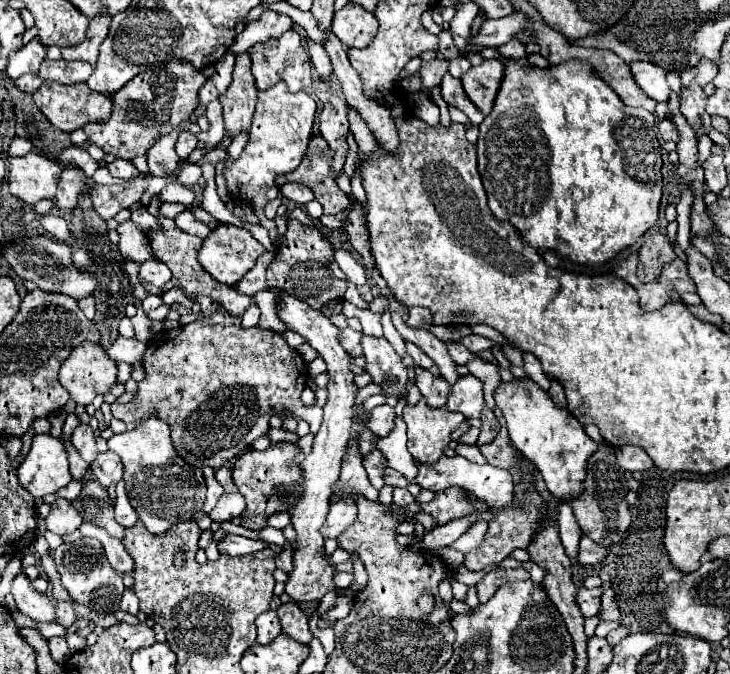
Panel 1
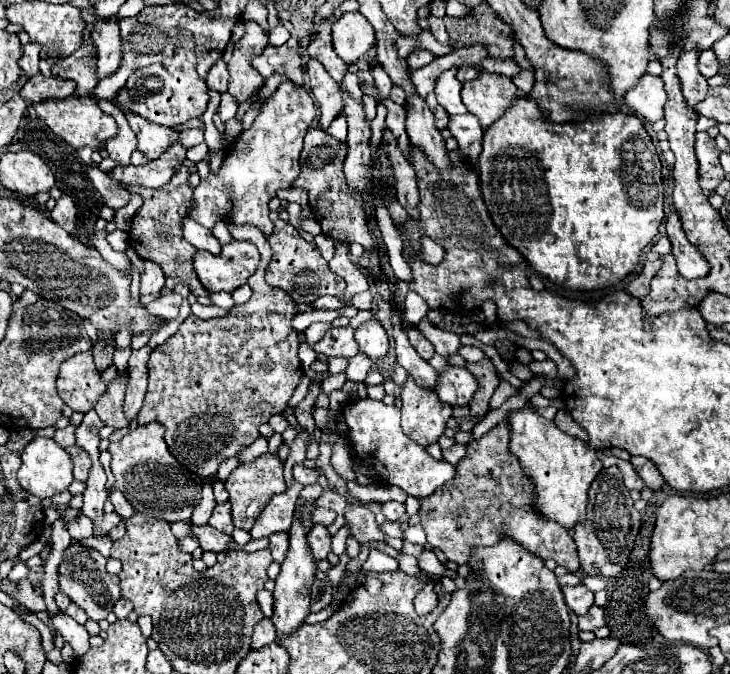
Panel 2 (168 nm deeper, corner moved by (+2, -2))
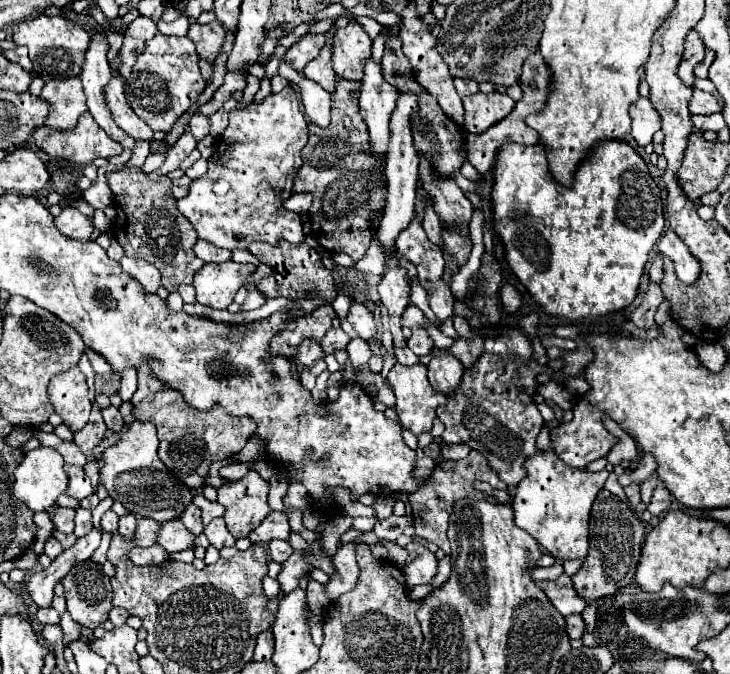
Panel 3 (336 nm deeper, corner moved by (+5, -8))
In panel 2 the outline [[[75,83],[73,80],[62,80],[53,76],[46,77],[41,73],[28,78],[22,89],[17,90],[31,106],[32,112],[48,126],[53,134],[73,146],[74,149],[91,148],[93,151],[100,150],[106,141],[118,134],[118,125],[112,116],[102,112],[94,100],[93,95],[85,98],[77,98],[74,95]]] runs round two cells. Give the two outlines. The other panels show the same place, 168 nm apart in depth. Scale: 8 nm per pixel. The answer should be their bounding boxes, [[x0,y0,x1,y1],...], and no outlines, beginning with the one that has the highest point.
[[17,73,74,105],[31,95,118,151]]

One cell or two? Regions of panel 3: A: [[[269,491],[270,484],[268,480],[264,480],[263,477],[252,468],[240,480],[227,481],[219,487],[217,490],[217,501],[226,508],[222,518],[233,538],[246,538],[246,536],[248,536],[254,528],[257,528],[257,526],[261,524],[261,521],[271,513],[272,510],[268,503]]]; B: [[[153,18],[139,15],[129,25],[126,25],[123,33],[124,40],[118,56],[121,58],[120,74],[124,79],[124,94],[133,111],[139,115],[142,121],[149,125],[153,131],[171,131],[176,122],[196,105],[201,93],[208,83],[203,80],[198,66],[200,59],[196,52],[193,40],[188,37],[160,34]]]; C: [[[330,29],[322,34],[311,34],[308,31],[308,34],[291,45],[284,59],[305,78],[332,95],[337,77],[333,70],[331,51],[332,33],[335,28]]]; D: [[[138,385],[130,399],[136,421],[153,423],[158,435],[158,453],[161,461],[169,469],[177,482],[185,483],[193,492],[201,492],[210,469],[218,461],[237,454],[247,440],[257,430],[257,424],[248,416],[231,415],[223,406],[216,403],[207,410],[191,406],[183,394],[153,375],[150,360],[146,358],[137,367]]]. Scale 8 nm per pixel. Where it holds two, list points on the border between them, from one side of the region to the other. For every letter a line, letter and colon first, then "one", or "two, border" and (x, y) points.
A: one
B: two, border (157, 31), (145, 43), (144, 49), (136, 58), (128, 77), (124, 79)
C: two, border (331, 34), (327, 37), (320, 51), (302, 71)
D: one

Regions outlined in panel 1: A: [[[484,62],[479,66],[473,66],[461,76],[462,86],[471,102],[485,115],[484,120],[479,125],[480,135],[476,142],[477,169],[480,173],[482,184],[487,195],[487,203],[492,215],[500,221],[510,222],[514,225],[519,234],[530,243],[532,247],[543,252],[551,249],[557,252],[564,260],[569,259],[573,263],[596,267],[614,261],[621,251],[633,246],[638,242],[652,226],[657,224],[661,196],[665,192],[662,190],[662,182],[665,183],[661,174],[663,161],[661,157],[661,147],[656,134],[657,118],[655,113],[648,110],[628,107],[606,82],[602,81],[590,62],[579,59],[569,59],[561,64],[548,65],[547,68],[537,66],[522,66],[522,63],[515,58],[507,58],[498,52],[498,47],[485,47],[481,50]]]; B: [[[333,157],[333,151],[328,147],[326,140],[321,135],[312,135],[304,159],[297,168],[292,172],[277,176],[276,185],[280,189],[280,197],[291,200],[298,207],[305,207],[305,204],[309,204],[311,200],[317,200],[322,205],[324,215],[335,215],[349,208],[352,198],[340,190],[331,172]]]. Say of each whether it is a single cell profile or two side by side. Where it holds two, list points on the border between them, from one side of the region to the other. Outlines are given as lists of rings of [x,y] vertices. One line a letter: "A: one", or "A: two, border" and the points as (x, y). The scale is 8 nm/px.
A: two, border (485, 59), (494, 58), (503, 64), (503, 74), (499, 87), (491, 109), (485, 115)
B: two, border (279, 187), (288, 181), (299, 182), (313, 193), (315, 199)

